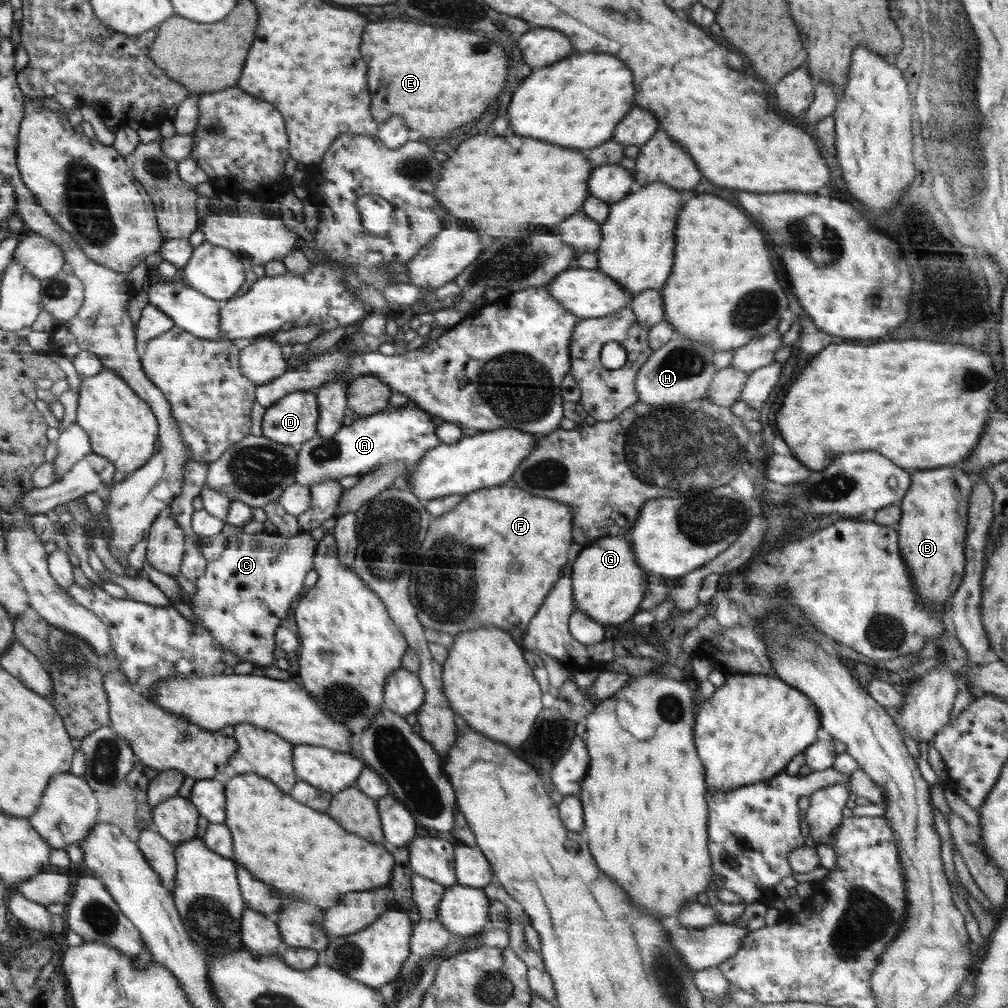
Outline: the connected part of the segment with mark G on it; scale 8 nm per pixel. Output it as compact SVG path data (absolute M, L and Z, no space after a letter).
M610 536L585 546L573 561L571 585L573 605L602 625L629 621L646 595L648 571L635 561L628 537Z

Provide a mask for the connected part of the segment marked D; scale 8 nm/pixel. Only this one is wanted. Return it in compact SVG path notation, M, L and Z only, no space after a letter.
M316 391L291 392L264 412L262 435L299 449L318 432L319 403Z

